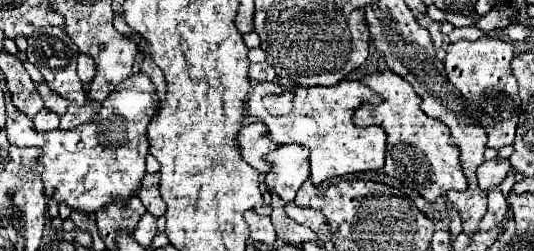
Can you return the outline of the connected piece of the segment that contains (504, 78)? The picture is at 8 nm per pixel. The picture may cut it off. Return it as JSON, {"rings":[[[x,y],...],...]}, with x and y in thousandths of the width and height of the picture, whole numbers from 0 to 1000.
{"rings":[[[906,143],[891,167],[861,159],[839,183],[831,263],[839,319],[884,406],[884,430],[899,446],[899,494],[914,526],[914,582],[936,598],[963,566],[970,486],[970,335],[955,287],[955,239],[963,231],[963,183],[955,167]]]}

